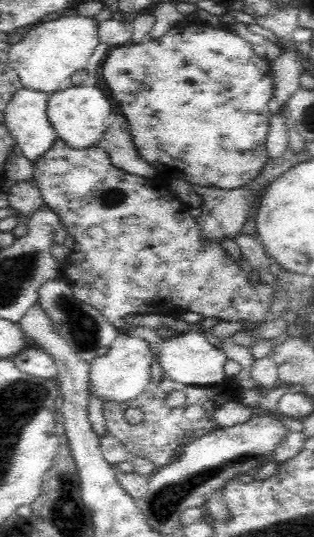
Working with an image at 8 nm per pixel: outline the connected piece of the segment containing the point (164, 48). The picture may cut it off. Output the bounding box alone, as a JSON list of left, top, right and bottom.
[99,22,274,187]

